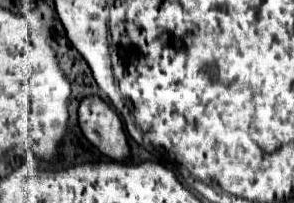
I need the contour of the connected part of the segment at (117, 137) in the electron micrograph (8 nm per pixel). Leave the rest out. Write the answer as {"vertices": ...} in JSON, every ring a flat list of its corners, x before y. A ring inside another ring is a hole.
{"vertices":[[84,98,78,108,78,124,92,146,116,162,130,160,130,146,120,116,100,98]]}

